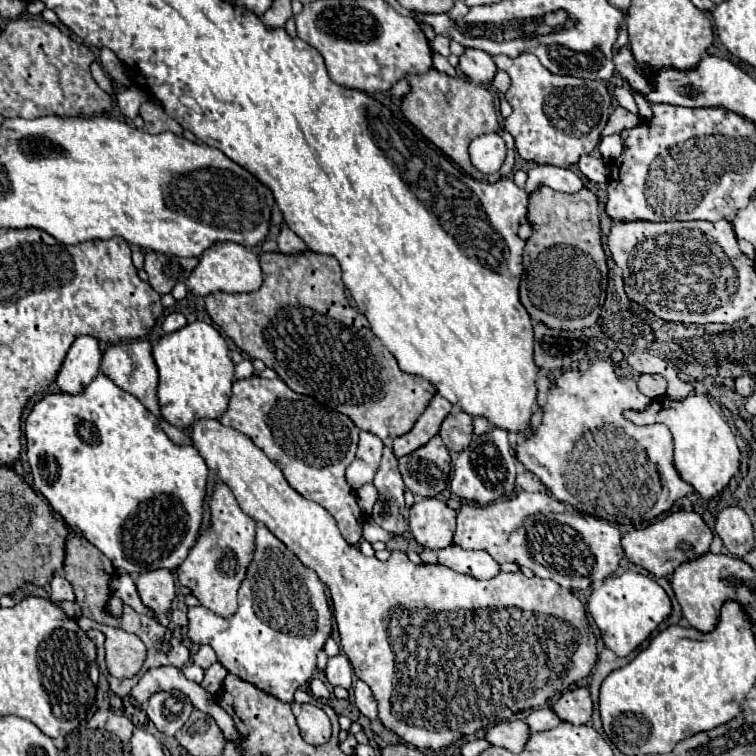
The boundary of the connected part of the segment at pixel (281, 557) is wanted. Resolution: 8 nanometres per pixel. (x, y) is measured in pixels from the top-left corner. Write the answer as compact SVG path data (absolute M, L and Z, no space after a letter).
M256 524L256 546L254 556L248 566L248 572L242 580L242 586L238 590L238 612L232 618L220 618L206 610L204 606L188 608L188 638L194 644L208 644L214 648L218 662L232 672L234 676L254 684L262 692L278 698L280 702L286 702L292 706L292 712L298 720L298 728L302 738L308 744L326 744L330 740L330 720L328 716L322 716L322 710L312 704L296 704L294 692L312 680L312 674L316 670L316 654L324 648L328 636L332 634L332 612L324 594L324 584L316 576L314 570L306 568L294 552L290 552L264 524Z

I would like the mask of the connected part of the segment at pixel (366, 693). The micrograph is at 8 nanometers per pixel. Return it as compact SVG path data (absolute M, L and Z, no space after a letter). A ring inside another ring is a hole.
M356 678L354 682L354 696L356 696L356 706L358 710L368 716L370 720L376 720L378 718L378 704L372 696L372 690L368 688L366 682L362 682L360 678Z

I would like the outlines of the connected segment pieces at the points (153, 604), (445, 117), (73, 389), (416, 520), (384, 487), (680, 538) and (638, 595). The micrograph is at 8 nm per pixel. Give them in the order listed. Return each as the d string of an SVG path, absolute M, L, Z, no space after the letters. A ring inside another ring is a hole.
M168 570L146 572L136 578L136 588L138 588L142 604L154 612L154 618L160 624L167 627L169 625L168 612L176 596L174 576Z
M434 68L428 74L406 74L404 78L410 84L410 92L402 98L402 114L404 114L404 118L414 128L418 128L436 148L440 148L460 168L464 168L472 178L486 180L486 174L478 172L470 164L468 144L476 136L482 136L482 134L488 134L488 132L498 132L506 140L506 146L508 146L506 162L504 162L504 166L500 168L498 174L506 176L514 168L514 156L516 156L514 138L508 132L504 132L502 124L498 122L496 108L494 108L494 98L486 88L482 88L478 84L472 84L472 82L468 82L464 78L450 78L446 74L436 72Z
M92 336L74 340L58 372L56 384L64 394L80 394L100 374L100 348Z
M424 498L410 508L408 526L418 544L430 550L440 550L452 544L456 512L438 498Z
M384 446L380 468L374 476L374 486L378 488L378 502L372 510L372 520L388 532L402 534L406 504L404 504L404 486L398 472L398 460L390 446Z
M680 510L668 514L666 518L642 530L630 530L622 538L622 548L632 564L646 568L656 578L662 578L662 576L670 576L682 562L690 562L704 556L710 550L712 538L714 538L712 530L704 524L704 520L696 512ZM682 544L684 544L684 552L682 552Z
M624 572L622 576L606 578L602 586L592 590L588 612L600 628L604 644L618 656L628 656L672 614L672 602L664 588L650 576L640 572Z

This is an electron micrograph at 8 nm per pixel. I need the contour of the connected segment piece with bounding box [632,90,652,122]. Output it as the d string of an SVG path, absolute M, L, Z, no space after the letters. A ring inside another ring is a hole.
M632 90L632 96L634 96L636 106L638 106L638 116L640 116L644 122L650 120L650 118L652 118L652 102L648 102L646 96L642 96L642 94L636 92L636 90Z

